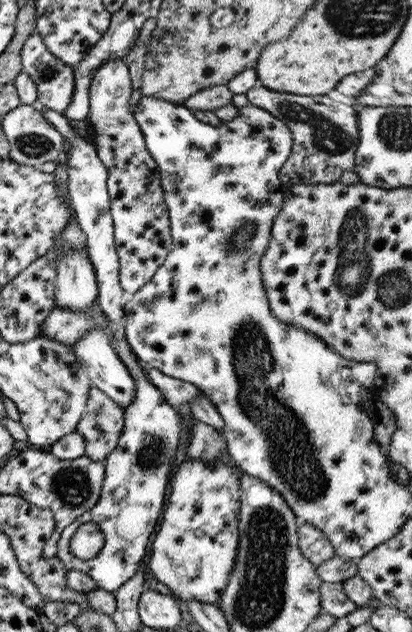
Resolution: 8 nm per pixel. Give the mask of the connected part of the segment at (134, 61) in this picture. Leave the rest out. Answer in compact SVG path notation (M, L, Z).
M150 16L143 23L141 30L136 36L134 45L130 47L128 54L126 54L123 58L123 62L125 63L129 78L131 80L132 90L140 88L144 54L146 54L149 41L151 40L151 35L153 29L155 28L156 20L156 16Z

